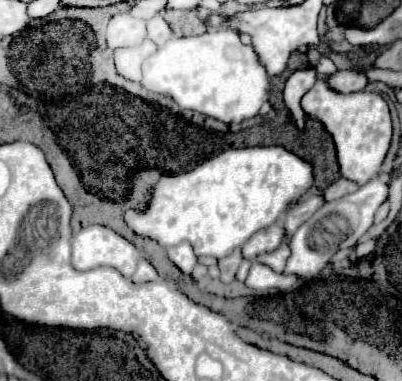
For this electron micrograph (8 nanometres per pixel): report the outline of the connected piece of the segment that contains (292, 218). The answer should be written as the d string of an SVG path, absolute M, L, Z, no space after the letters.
M312 194L312 196L308 196L306 200L296 202L296 204L288 210L288 214L286 214L286 218L284 218L284 228L286 228L288 238L298 230L300 224L304 224L304 222L306 222L318 208L322 208L322 206L324 206L324 196L322 196L322 194Z

